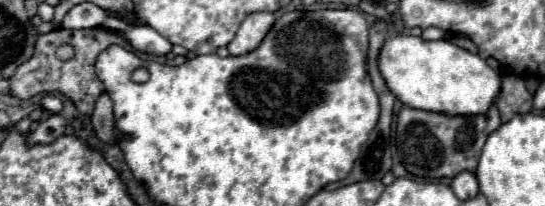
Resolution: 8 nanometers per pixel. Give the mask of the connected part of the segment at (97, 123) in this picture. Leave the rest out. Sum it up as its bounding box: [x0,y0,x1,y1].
[91,92,121,144]

